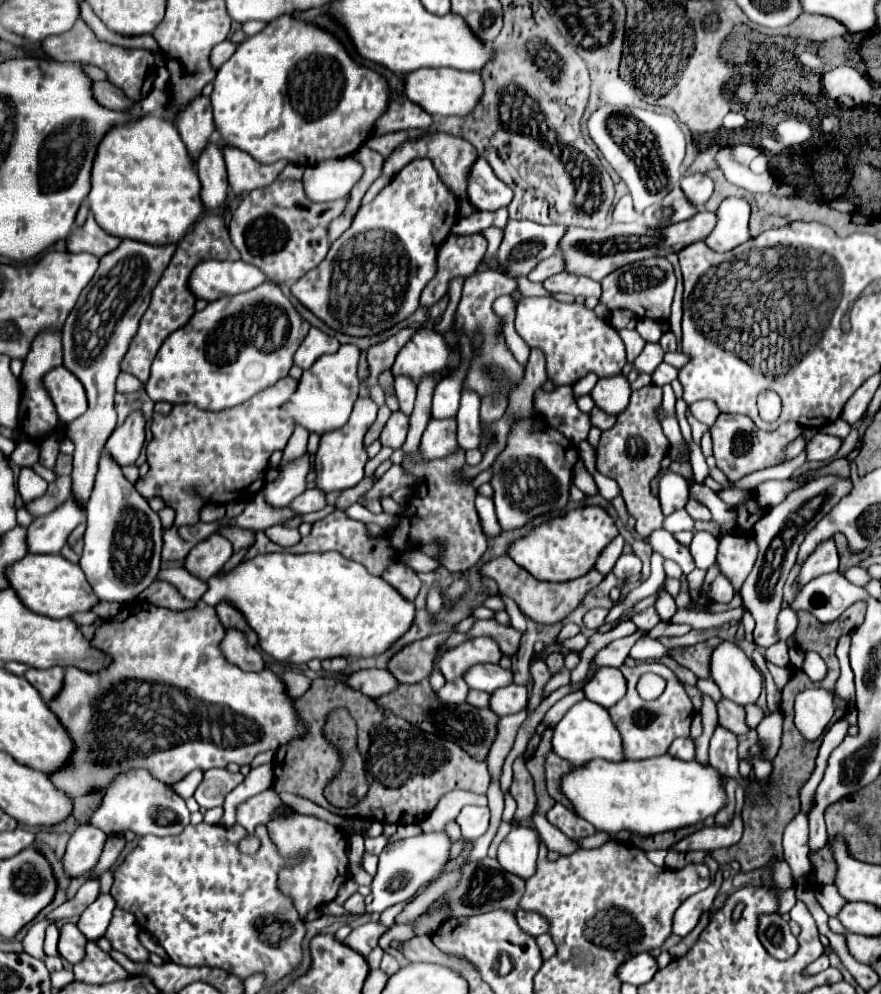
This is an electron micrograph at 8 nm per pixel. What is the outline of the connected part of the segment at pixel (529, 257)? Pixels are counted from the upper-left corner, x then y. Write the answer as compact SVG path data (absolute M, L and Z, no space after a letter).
M509 219L507 227L503 231L505 231L505 237L497 251L499 265L507 275L519 277L519 275L527 275L539 261L551 257L559 249L559 243L561 243L563 235L567 233L567 227L565 225L539 225L533 221Z

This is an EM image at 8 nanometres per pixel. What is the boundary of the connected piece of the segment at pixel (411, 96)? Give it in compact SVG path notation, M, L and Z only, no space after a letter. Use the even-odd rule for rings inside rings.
M415 69L403 75L403 85L407 99L431 115L463 115L473 109L475 101L479 101L479 93L483 93L479 73L459 69Z

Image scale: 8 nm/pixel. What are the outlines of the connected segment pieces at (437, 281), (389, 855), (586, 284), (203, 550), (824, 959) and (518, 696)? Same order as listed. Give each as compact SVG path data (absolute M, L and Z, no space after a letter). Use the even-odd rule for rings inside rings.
M449 235L437 253L437 273L421 293L421 305L429 309L439 301L455 277L469 277L477 271L487 251L487 239L475 235Z
M421 833L417 837L389 843L379 855L379 867L371 883L373 903L365 907L365 913L381 913L391 905L397 905L411 897L423 883L429 883L439 869L447 863L451 841L445 833Z
M569 271L557 273L549 279L543 281L543 287L547 287L549 291L563 291L563 293L571 293L571 295L583 295L583 297L601 297L601 283L593 281L591 277L585 275L575 275Z
M209 535L205 541L197 543L185 559L185 569L191 571L197 579L207 581L215 575L225 561L233 555L233 545L221 535Z
M822 954L817 960L809 964L805 969L805 974L815 975L821 971L826 970L830 967L830 961L828 956Z
M511 683L507 687L497 689L489 697L489 709L493 713L497 713L499 717L517 713L517 711L521 711L525 707L527 707L527 689L525 689L525 685Z

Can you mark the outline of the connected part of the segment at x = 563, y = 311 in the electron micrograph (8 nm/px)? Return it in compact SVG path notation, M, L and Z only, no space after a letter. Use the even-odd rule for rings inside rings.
M523 297L517 305L515 331L531 349L543 351L547 379L557 387L575 385L587 373L609 377L613 371L621 371L627 363L625 345L617 331L583 303L561 303L553 297Z

